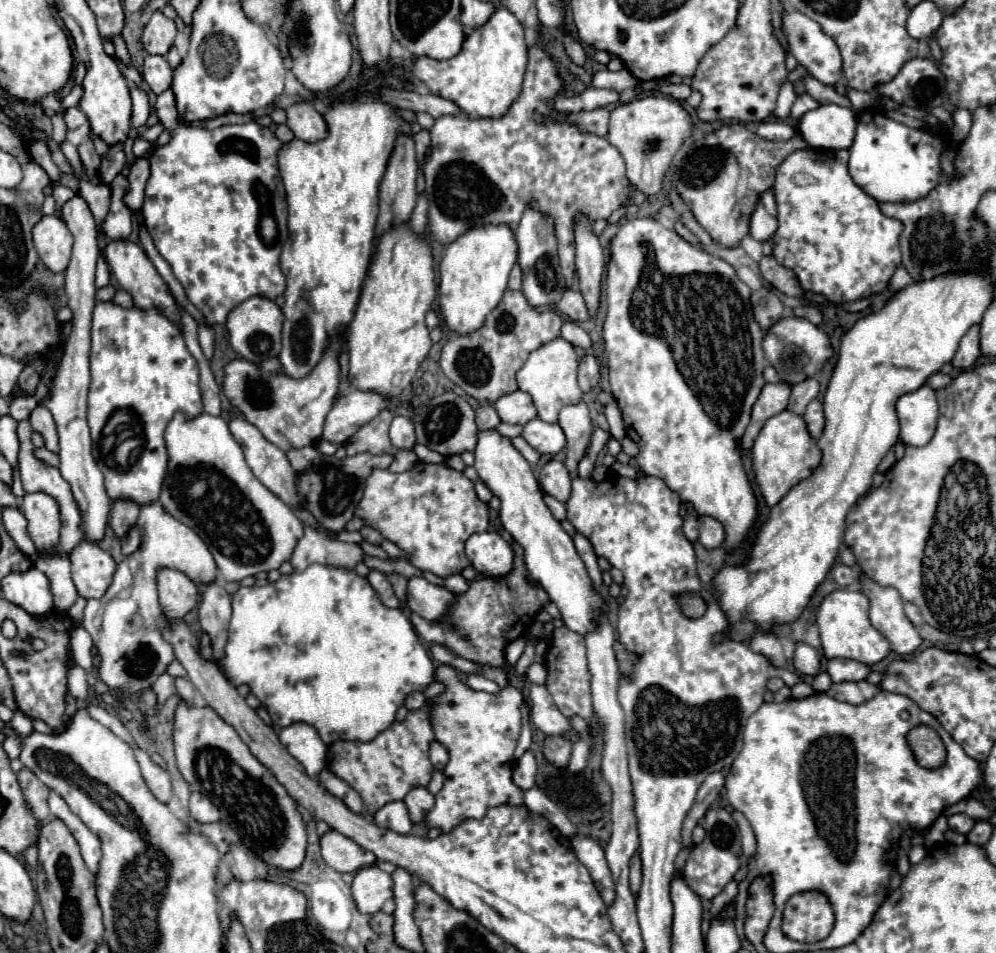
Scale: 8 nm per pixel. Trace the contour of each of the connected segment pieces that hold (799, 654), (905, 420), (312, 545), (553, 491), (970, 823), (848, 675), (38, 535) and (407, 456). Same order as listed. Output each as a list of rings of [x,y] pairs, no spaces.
[[[798,643],[794,651],[794,667],[802,675],[816,675],[820,671],[820,653],[806,643]]]
[[[930,385],[906,393],[896,403],[896,413],[900,419],[900,441],[904,445],[926,445],[936,431],[938,401],[936,391]]]
[[[306,527],[304,537],[298,541],[292,553],[294,571],[304,571],[312,563],[320,565],[340,565],[340,569],[354,569],[362,561],[362,549],[354,543],[342,543],[330,539],[328,533]]]
[[[548,461],[538,475],[540,487],[544,493],[556,497],[558,501],[568,501],[570,497],[570,477],[568,469],[564,467],[562,461]]]
[[[958,813],[958,815],[948,817],[948,825],[950,825],[950,829],[952,829],[952,831],[958,831],[958,833],[966,835],[966,833],[976,825],[976,821],[974,821],[972,817],[964,815],[964,813]]]
[[[830,659],[828,661],[828,675],[832,683],[844,683],[844,681],[862,681],[870,673],[870,667],[858,661],[850,659]]]
[[[28,493],[22,499],[22,513],[28,519],[28,533],[36,545],[36,551],[56,551],[60,531],[58,503],[46,493]]]
[[[398,450],[394,454],[394,457],[396,458],[394,458],[393,462],[389,466],[389,470],[394,473],[407,471],[418,461],[416,454],[411,450]]]

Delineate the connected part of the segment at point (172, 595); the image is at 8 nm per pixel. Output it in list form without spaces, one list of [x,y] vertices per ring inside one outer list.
[[[168,567],[158,571],[158,593],[168,621],[182,621],[198,603],[198,587],[184,573]]]

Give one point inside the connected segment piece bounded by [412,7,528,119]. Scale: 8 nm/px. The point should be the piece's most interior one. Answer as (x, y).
(486, 76)

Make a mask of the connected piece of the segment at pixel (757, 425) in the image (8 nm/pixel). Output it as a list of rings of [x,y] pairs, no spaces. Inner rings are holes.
[[[766,383],[764,385],[758,401],[754,403],[750,425],[748,425],[748,429],[746,429],[746,433],[744,433],[742,441],[740,441],[740,451],[742,453],[750,451],[756,435],[762,429],[762,425],[770,417],[774,417],[774,415],[778,415],[778,413],[782,413],[786,409],[788,397],[790,397],[790,385],[786,385],[786,383],[776,383],[776,385],[774,383]]]

